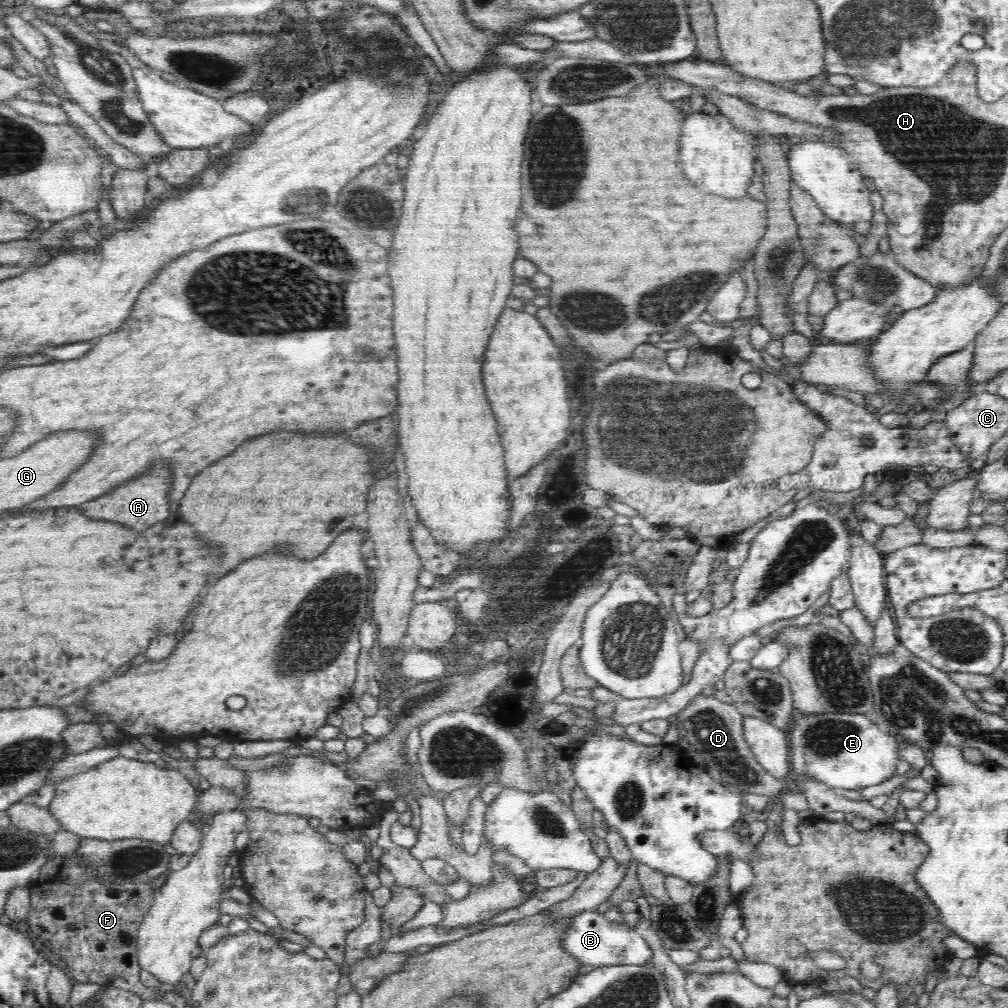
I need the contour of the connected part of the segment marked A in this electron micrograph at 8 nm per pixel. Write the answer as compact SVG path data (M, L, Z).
M158 464L154 470L148 470L140 478L126 480L124 484L116 486L114 490L94 498L88 502L79 505L79 510L84 516L92 520L105 520L114 524L122 524L130 530L142 532L148 530L151 525L162 520L166 520L172 512L169 509L168 492L171 484L171 472L168 470L168 464Z

